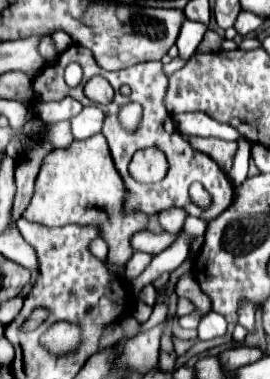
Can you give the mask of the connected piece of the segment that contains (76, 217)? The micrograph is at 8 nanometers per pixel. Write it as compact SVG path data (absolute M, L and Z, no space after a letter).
M94 135L84 141L72 141L72 145L66 149L54 149L44 157L44 167L46 169L40 165L34 197L22 217L44 227L96 223L100 225L102 237L110 247L108 259L116 265L124 265L132 255L130 237L146 227L148 217L142 217L142 213L134 213L134 217L120 213L122 197L126 191L122 189L122 179L114 169L106 137Z

